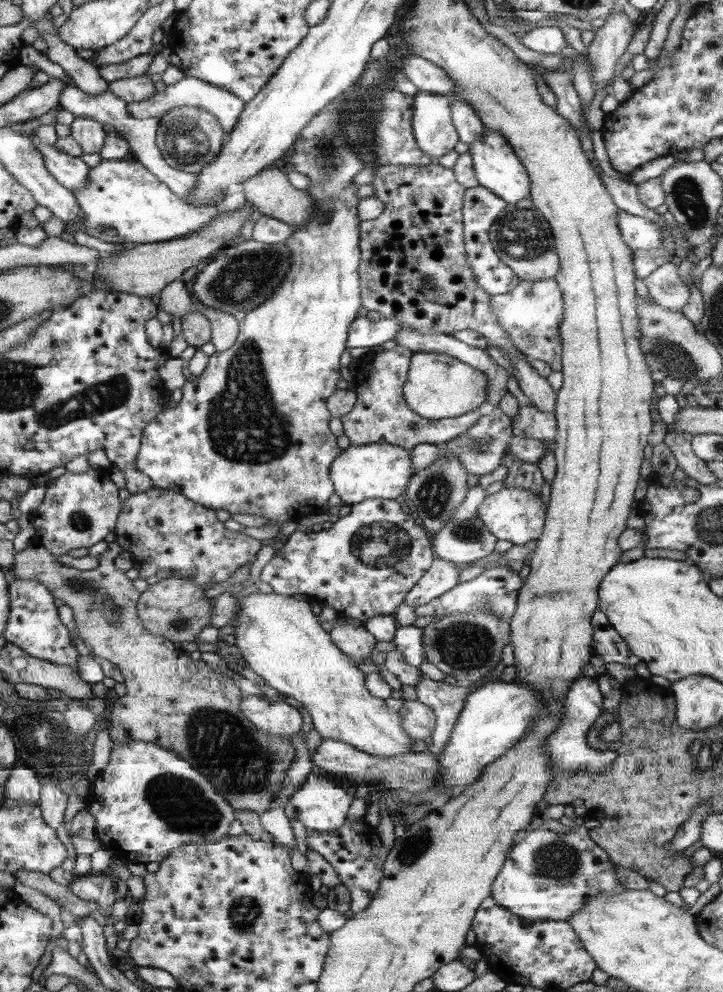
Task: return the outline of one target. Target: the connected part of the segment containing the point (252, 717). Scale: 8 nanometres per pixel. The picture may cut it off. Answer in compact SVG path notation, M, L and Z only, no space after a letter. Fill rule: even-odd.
M258 695L241 696L241 709L249 721L252 721L261 732L271 735L282 735L291 738L298 734L304 726L302 712L282 702L270 702Z

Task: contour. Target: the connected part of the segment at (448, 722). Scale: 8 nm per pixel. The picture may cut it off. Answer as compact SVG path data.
M424 674L414 687L417 690L417 701L429 706L436 715L436 726L431 734L432 742L428 749L431 754L440 756L444 753L444 747L448 745L452 729L465 705L468 687L458 682L451 685L444 681L431 680Z

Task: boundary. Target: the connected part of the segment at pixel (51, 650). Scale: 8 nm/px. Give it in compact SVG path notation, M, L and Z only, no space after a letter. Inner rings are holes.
M10 579L7 593L10 598L10 615L1 635L8 642L25 650L30 656L57 665L71 666L75 673L78 673L78 652L70 644L68 628L58 620L58 610L56 610L54 594L51 590L32 579Z

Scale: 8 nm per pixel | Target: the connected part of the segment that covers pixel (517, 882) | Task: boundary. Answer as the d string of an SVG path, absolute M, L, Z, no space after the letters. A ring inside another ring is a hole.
M584 824L568 828L570 833L556 833L546 826L533 828L516 840L491 888L491 897L498 906L532 921L567 921L567 918L584 906L586 899L613 895L626 889L616 878L614 869L617 865L611 861L610 855L590 838L590 828Z

